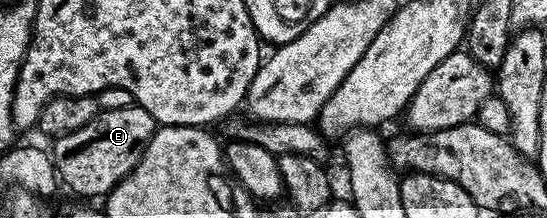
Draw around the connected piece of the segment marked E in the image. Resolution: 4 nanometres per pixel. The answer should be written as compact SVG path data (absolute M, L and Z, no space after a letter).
M132 103L124 109L104 109L85 127L77 127L64 137L54 138L55 149L50 150L58 180L63 181L79 197L106 198L137 167L149 139L155 134L157 123L149 111Z

